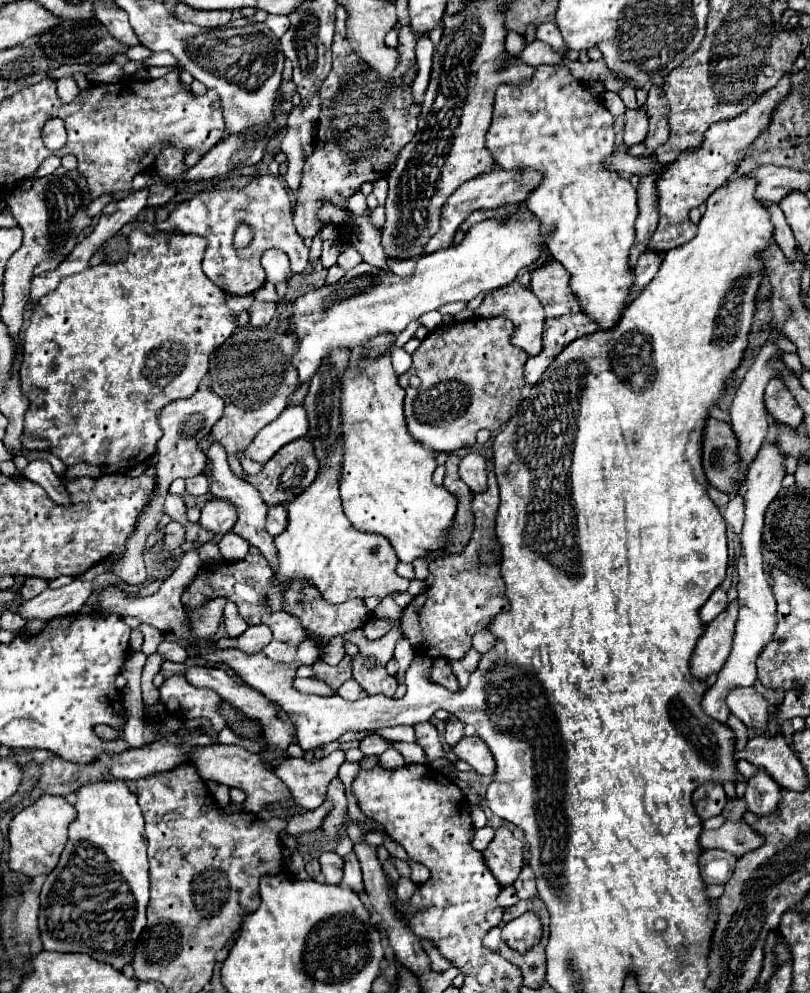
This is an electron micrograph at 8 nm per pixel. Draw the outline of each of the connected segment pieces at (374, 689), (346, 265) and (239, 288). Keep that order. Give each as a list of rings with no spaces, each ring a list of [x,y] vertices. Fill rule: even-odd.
[[[362,654],[354,656],[354,680],[358,680],[358,684],[364,688],[364,692],[368,696],[374,694],[384,694],[384,696],[394,696],[396,692],[396,678],[392,678],[386,668],[368,668],[366,660],[362,658]]]
[[[351,246],[339,255],[337,264],[344,270],[350,270],[360,262],[362,262],[362,256]]]
[[[258,176],[242,190],[226,190],[226,192],[198,192],[194,198],[180,202],[166,218],[156,216],[156,230],[172,230],[178,228],[182,234],[198,234],[208,240],[208,248],[204,254],[202,270],[206,278],[210,278],[218,288],[226,294],[252,294],[264,282],[264,268],[260,258],[266,250],[278,248],[290,258],[290,274],[302,274],[308,264],[308,248],[304,240],[298,236],[292,222],[292,200],[282,182],[274,176]],[[240,224],[252,226],[252,242],[250,246],[236,250],[234,248],[234,232]]]

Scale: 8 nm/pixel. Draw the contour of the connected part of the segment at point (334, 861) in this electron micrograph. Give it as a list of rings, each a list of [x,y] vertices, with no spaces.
[[[324,852],[320,856],[320,864],[322,864],[322,874],[326,876],[328,884],[340,884],[342,882],[344,860],[336,852]]]

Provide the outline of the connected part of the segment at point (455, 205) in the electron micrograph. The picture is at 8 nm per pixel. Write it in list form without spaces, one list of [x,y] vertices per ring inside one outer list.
[[[496,168],[488,174],[482,174],[482,176],[476,176],[468,182],[464,182],[446,202],[444,210],[442,210],[442,226],[438,230],[438,234],[426,244],[426,254],[430,252],[436,252],[438,248],[446,248],[452,244],[452,238],[454,238],[454,232],[458,230],[458,226],[474,212],[474,210],[480,210],[480,208],[500,208],[500,206],[506,206],[506,204],[520,204],[524,202],[532,190],[536,190],[536,186],[540,186],[542,182],[542,174],[538,170],[502,170],[502,168]]]

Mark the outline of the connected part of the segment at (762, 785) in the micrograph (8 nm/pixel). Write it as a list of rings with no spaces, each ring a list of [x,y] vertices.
[[[760,770],[754,778],[748,780],[744,794],[748,812],[756,816],[770,816],[778,810],[780,798],[780,786],[764,770]]]

